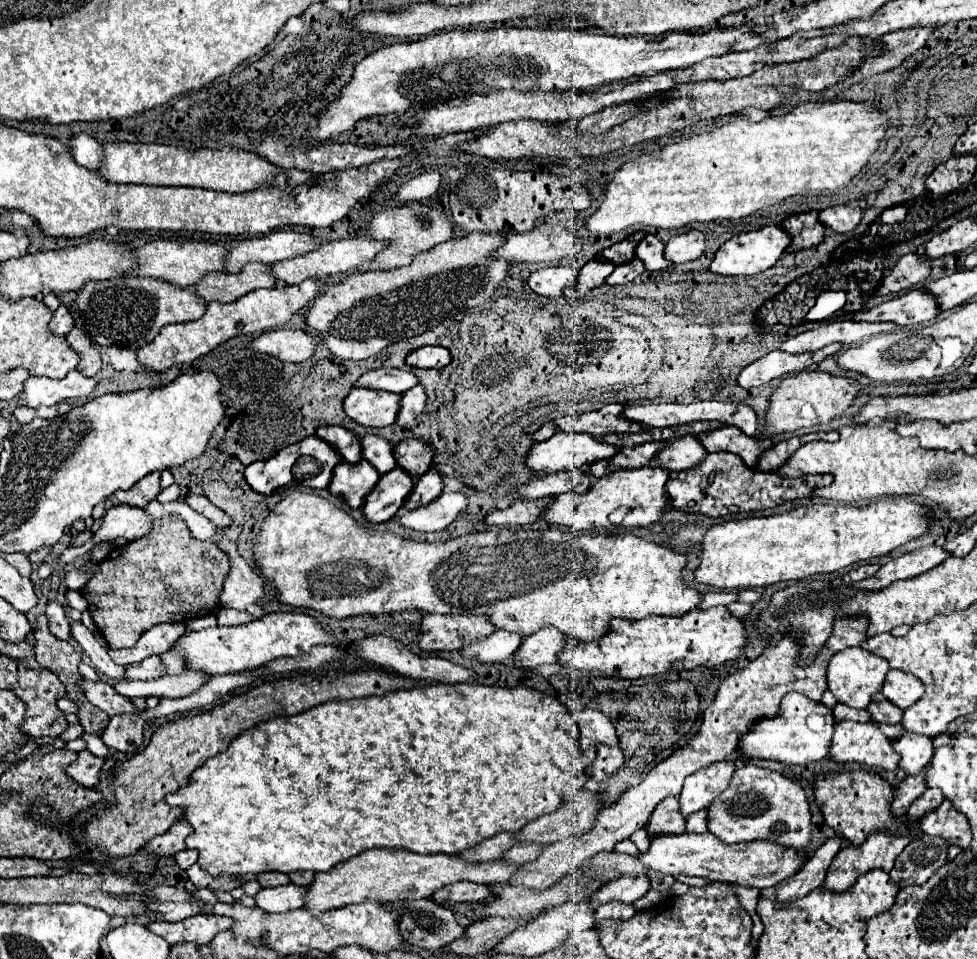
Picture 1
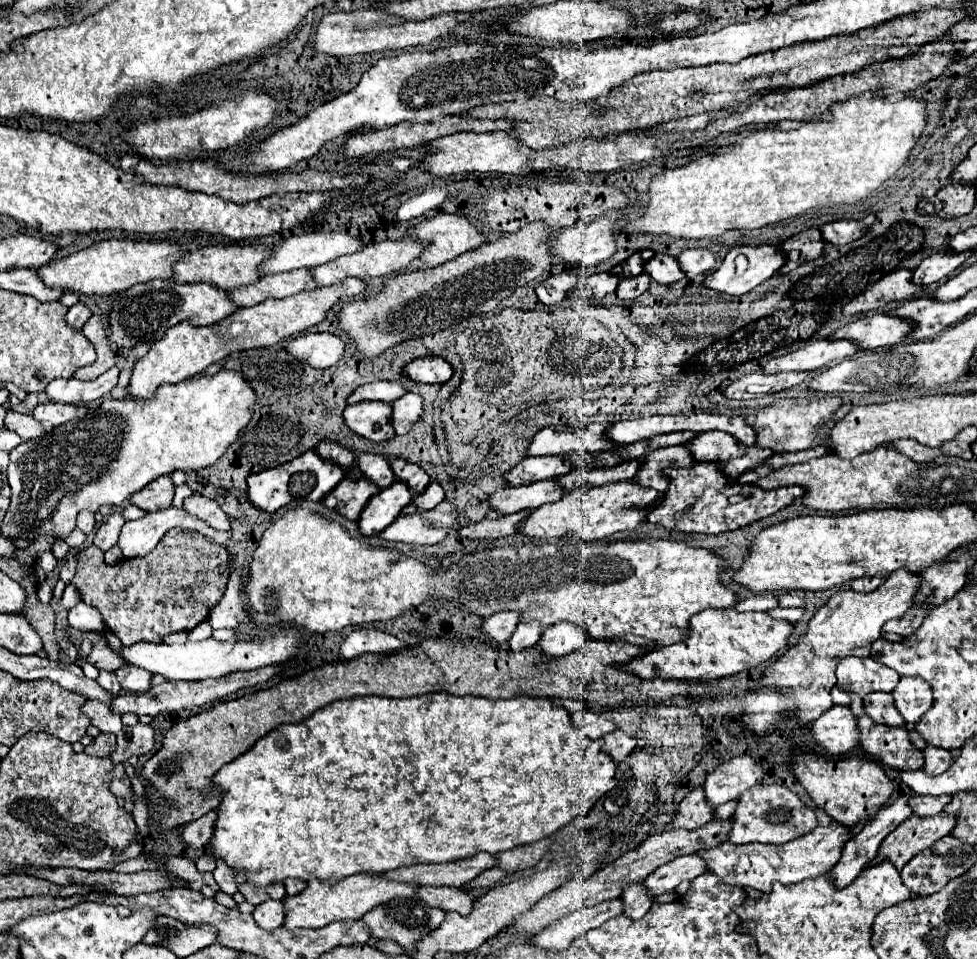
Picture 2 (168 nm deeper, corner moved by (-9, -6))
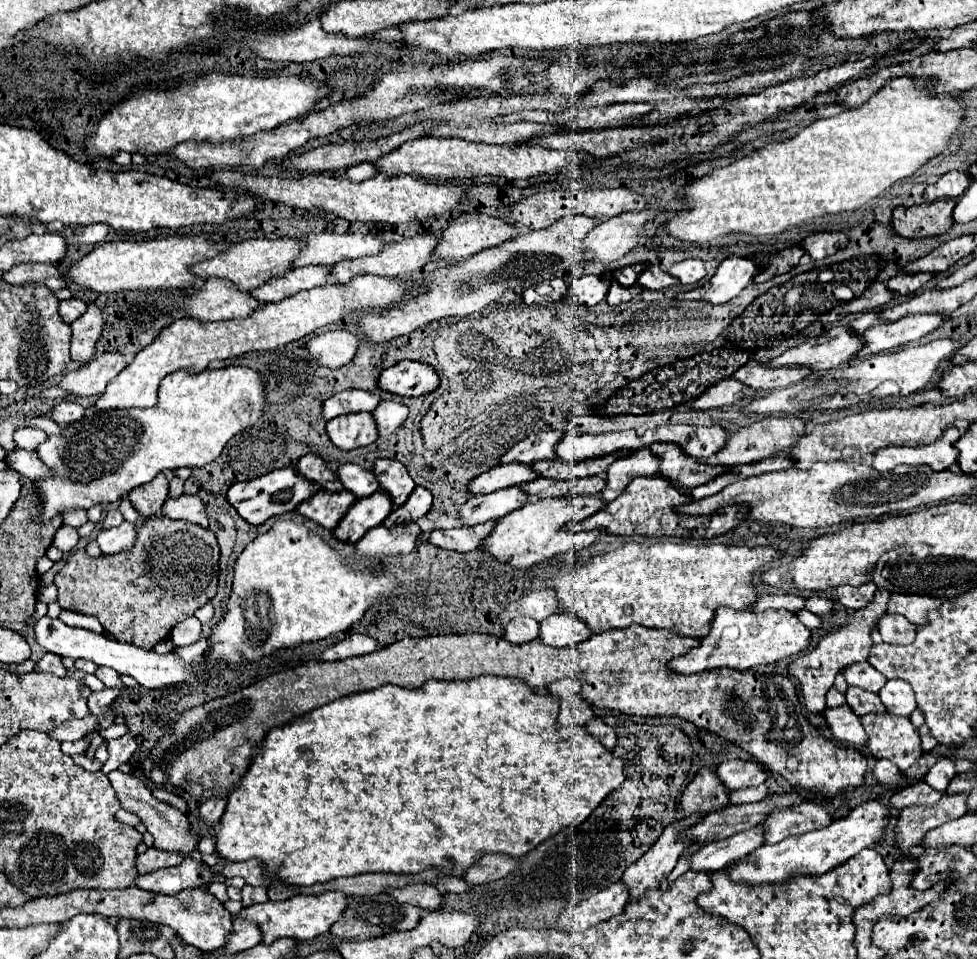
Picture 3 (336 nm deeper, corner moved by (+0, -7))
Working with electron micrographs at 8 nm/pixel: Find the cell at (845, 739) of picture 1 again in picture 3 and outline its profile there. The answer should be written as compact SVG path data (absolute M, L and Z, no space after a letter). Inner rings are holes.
M866 714L860 720L862 720L862 726L864 726L866 734L868 734L866 748L870 750L870 754L874 758L890 760L896 766L900 766L900 770L908 770L920 758L920 754L922 754L920 736L918 736L918 732L914 730L914 726L910 724L908 718L896 718L894 714L882 714L882 716Z

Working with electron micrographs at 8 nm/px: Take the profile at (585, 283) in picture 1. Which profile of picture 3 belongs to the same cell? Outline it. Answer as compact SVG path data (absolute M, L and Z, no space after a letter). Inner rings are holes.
M582 276L572 284L570 294L574 294L576 300L584 306L596 306L598 302L602 302L606 298L608 286L610 286L610 282L602 280L598 276Z

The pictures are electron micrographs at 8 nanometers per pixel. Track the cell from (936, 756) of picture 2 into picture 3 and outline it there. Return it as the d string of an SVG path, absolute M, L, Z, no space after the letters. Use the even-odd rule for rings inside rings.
M940 756L938 762L926 772L924 776L924 782L928 782L934 790L940 790L944 792L948 782L952 780L952 776L956 774L956 768L954 768L954 762L948 758L948 756Z

